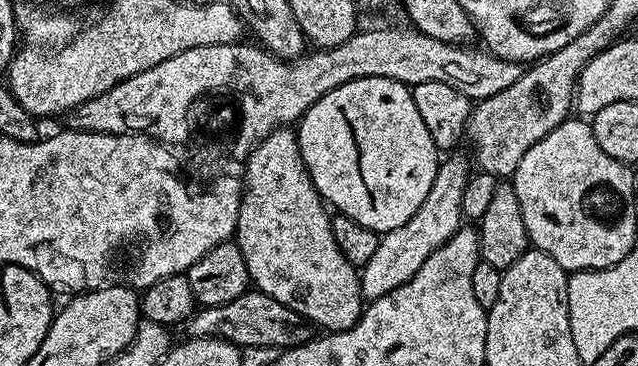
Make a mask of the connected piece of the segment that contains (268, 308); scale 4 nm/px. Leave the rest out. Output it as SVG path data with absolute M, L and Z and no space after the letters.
M249 289L241 297L225 305L196 310L187 320L185 330L192 339L224 339L240 349L300 347L313 335L306 319L301 318L293 309L281 305L281 301L273 301L273 297L258 289Z

